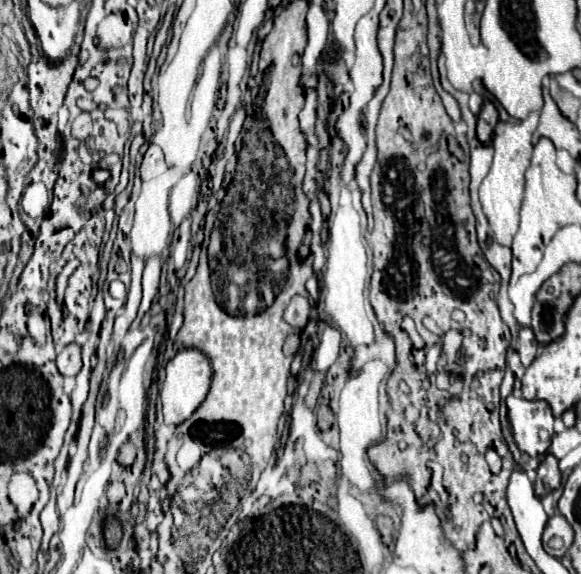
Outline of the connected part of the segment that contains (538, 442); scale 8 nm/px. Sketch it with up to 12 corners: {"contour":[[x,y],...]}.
{"contour":[[506,399],[514,441],[544,455],[555,433],[546,401]]}

